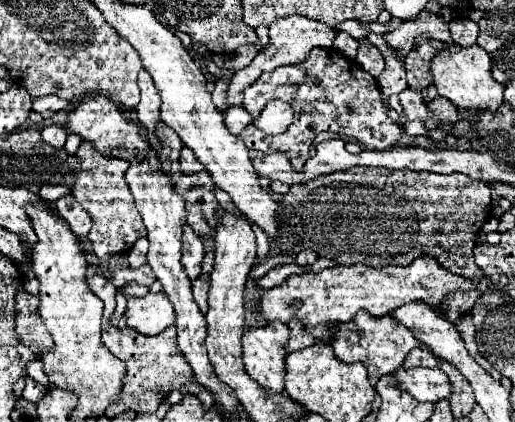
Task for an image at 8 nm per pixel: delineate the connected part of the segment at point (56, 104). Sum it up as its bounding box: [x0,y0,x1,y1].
[33,96,71,118]

